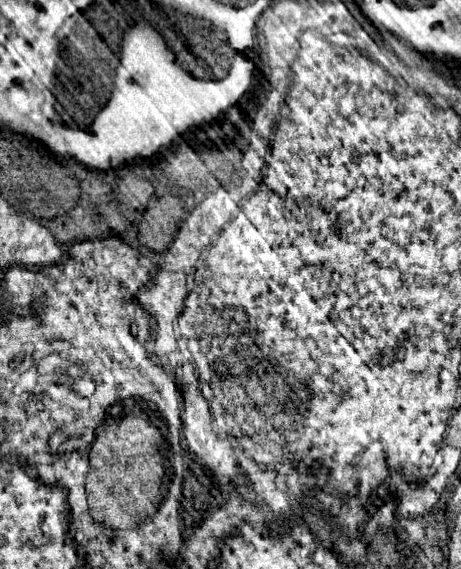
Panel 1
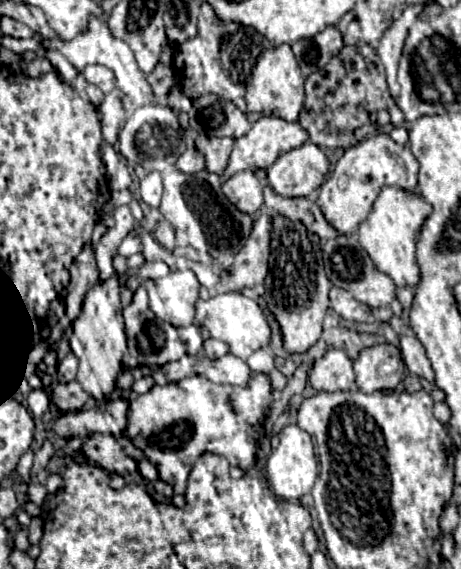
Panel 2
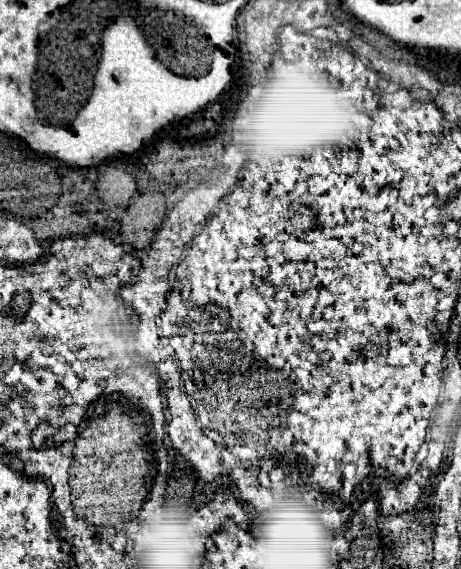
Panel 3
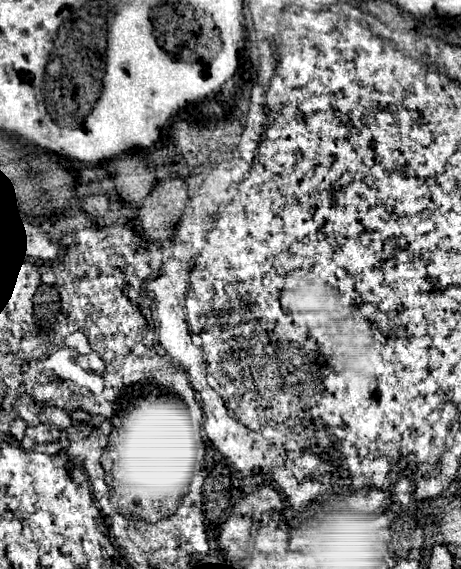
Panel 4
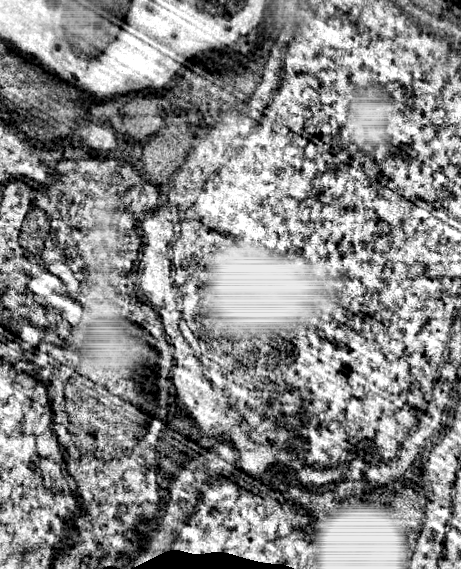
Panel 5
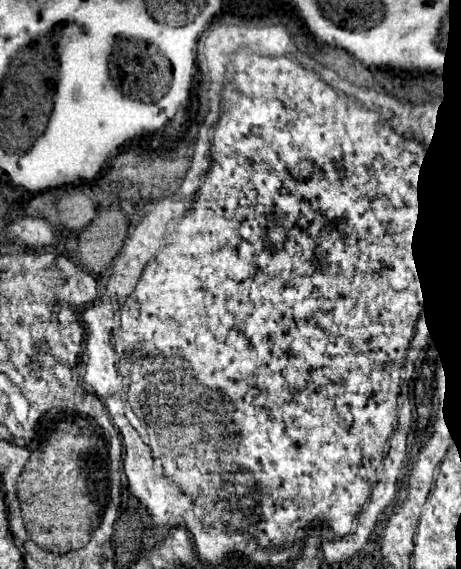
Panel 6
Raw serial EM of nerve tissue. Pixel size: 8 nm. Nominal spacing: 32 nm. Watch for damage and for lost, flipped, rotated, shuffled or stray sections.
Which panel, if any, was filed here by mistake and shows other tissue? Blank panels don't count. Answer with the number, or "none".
2

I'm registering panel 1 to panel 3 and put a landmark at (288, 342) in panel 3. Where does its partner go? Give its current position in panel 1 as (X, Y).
(305, 347)

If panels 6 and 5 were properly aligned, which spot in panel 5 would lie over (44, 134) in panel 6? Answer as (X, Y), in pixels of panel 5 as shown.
(116, 41)

